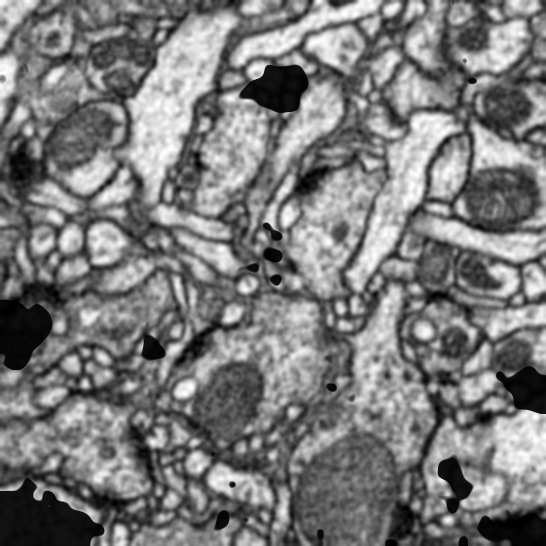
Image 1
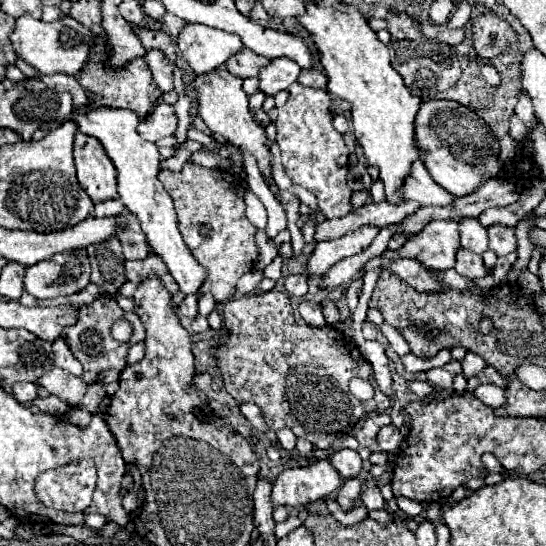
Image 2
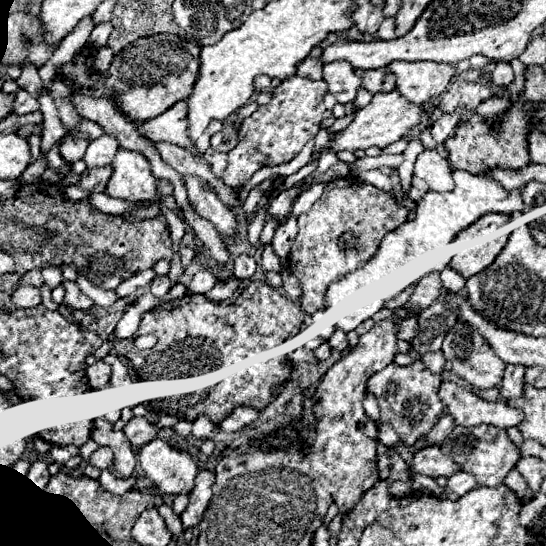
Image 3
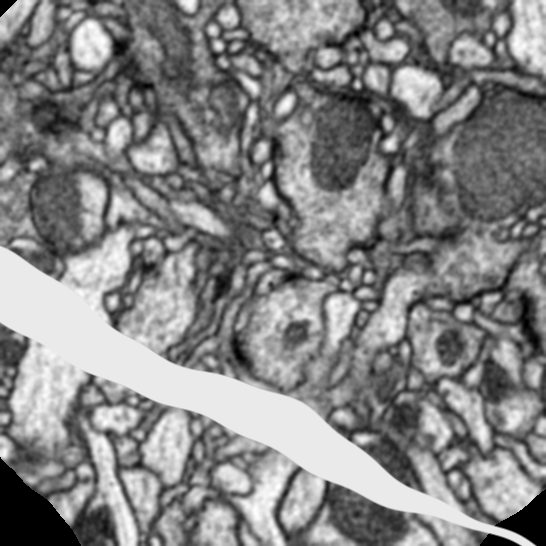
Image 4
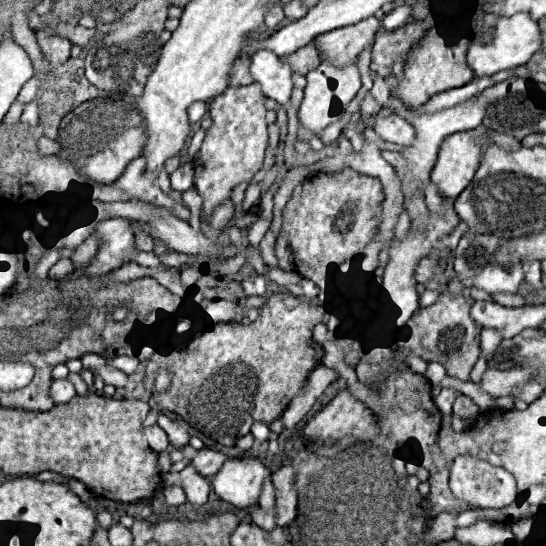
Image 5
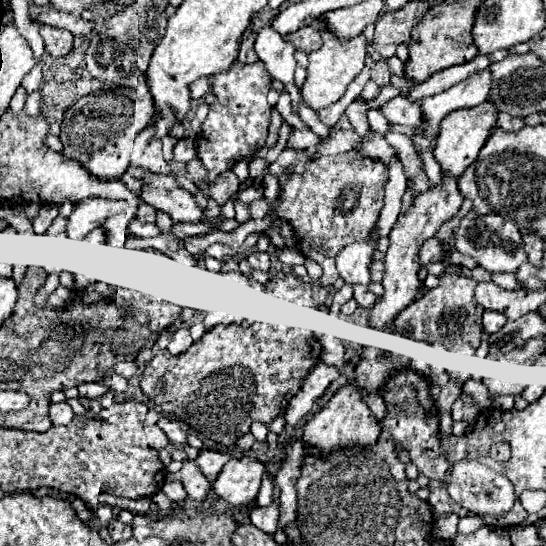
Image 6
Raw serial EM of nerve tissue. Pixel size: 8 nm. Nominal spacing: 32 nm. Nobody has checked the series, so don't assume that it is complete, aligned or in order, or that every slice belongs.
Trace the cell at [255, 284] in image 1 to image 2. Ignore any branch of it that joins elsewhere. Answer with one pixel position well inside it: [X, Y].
[296, 286]

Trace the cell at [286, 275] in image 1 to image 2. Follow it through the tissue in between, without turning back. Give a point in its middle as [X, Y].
[248, 282]

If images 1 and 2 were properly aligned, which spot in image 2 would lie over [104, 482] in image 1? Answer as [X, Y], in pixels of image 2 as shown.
[441, 482]

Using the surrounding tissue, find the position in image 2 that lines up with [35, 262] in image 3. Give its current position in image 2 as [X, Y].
[492, 358]

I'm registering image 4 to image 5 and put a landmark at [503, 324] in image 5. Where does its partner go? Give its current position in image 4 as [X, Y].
[469, 401]

